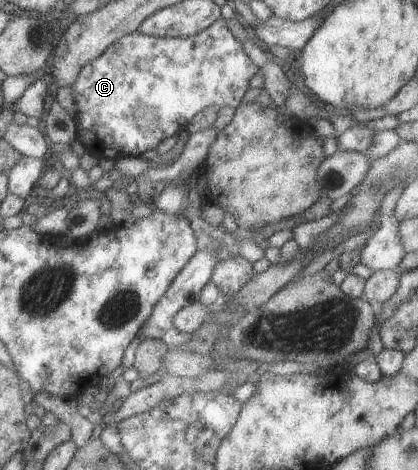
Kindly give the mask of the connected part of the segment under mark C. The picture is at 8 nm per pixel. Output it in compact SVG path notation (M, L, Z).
M221 17L207 30L190 37L158 38L133 33L114 42L100 58L84 66L71 91L79 140L86 146L87 153L98 160L108 158L115 162L126 156L142 156L144 152L158 148L166 138L188 129L190 120L198 112L212 109L208 106L218 106L216 109L240 107L251 89L252 78L260 73L260 67L244 52L244 44L232 34L226 21Z

